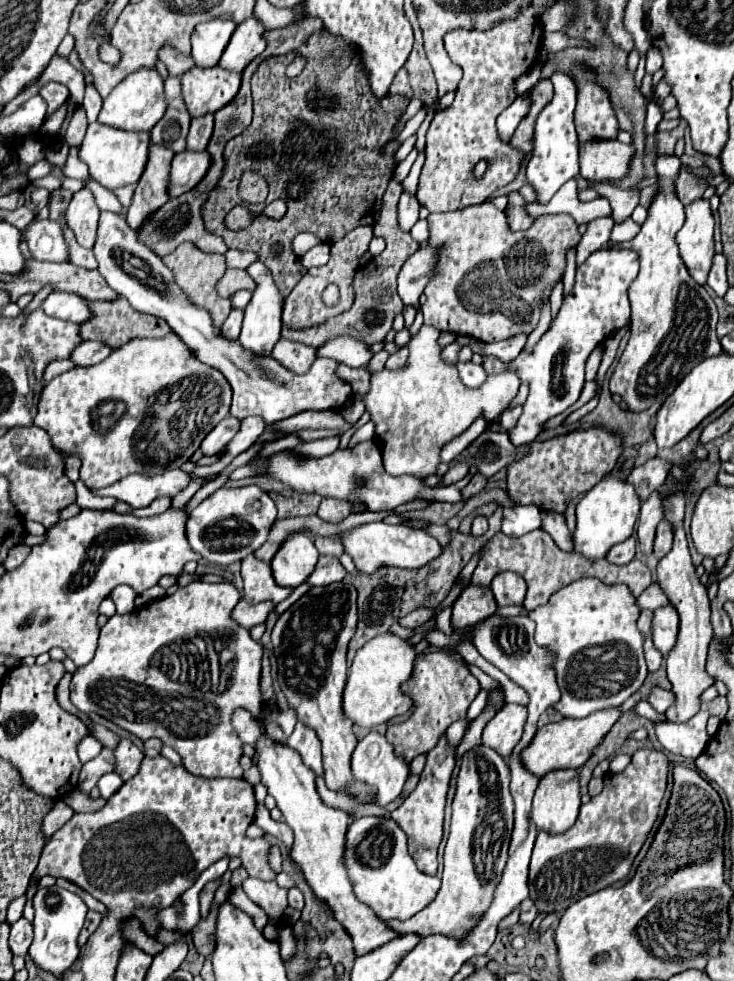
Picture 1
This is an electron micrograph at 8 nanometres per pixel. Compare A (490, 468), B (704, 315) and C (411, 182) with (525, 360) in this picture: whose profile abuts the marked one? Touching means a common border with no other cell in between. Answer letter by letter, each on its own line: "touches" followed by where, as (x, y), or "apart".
A: touches (514, 444)
B: touches (633, 279)
C: apart

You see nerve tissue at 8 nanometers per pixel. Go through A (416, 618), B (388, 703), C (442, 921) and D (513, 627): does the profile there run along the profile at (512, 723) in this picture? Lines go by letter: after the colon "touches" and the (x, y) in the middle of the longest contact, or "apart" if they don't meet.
A: apart
B: apart
C: touches (494, 750)
D: touches (524, 722)

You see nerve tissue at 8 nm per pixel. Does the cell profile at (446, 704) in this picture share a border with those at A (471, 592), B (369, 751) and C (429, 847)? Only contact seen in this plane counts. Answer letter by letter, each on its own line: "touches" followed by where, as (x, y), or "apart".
A: apart
B: touches (394, 747)
C: touches (437, 742)

